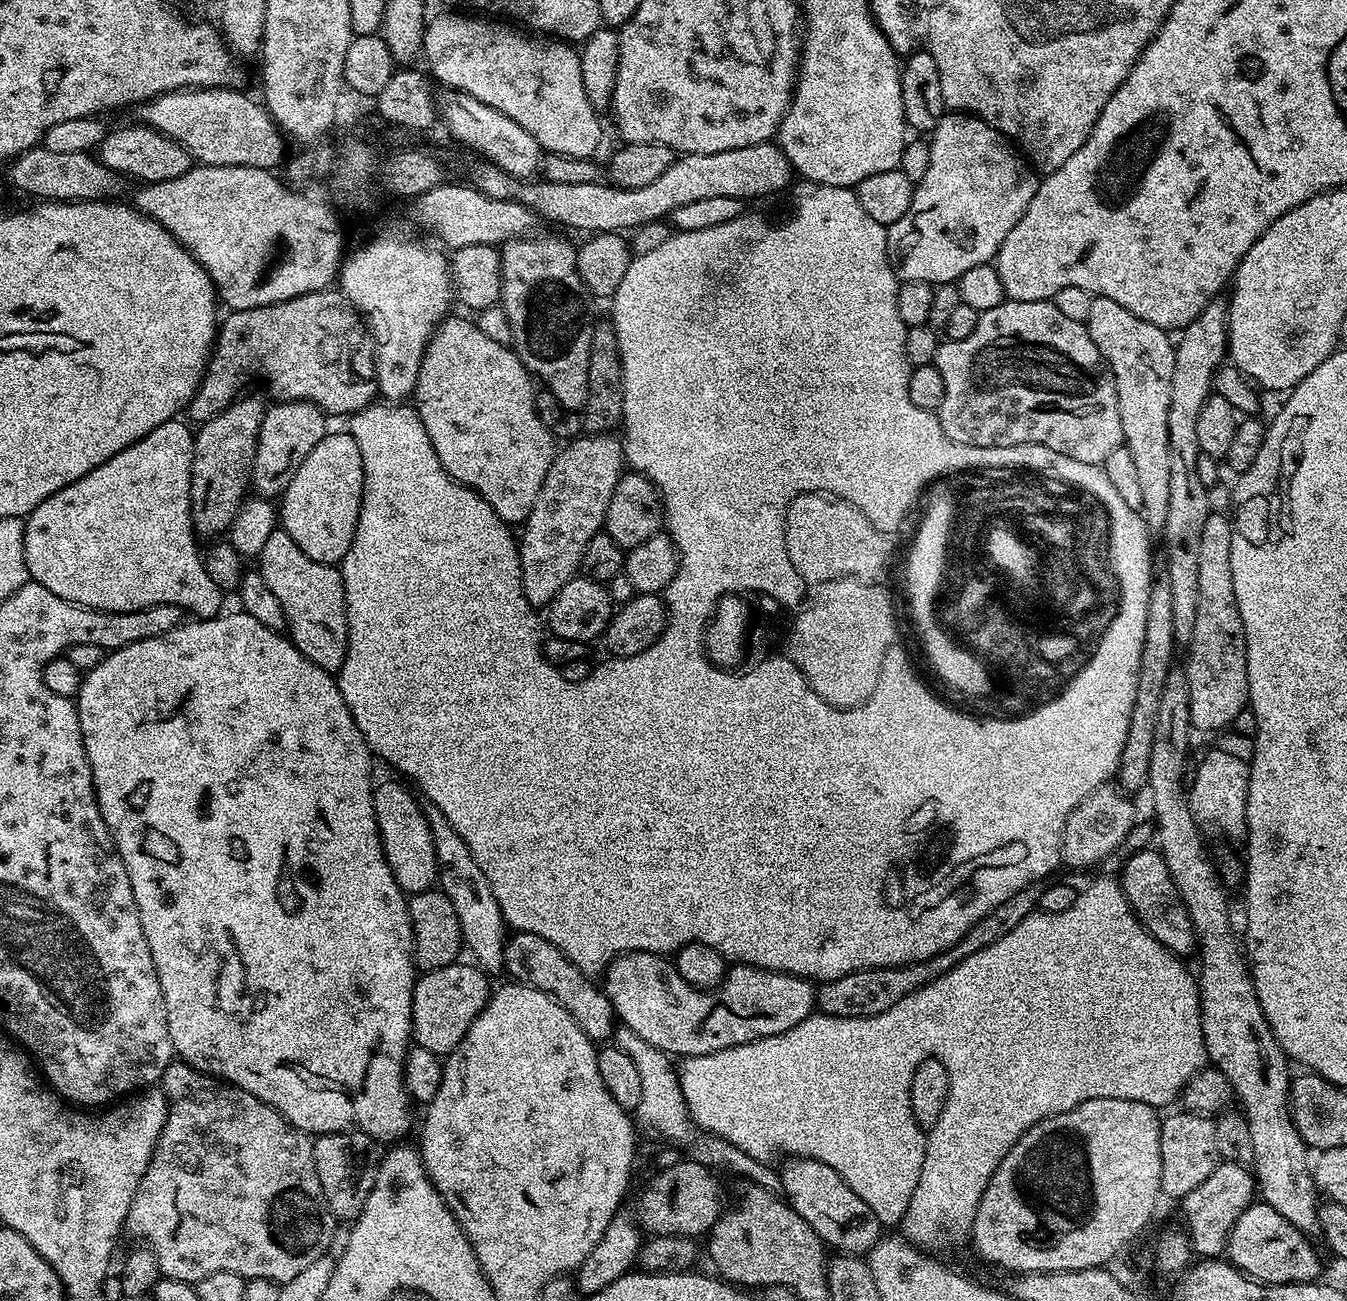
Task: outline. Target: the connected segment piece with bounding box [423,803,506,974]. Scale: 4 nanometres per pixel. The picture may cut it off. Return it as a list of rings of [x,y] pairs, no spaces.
[[[425,803],[423,809],[434,838],[438,888],[446,894],[446,898],[450,898],[450,902],[454,902],[454,910],[458,910],[458,922],[464,935],[464,948],[472,951],[471,959],[485,973],[503,973],[506,917],[498,906],[498,898],[494,898],[490,882],[486,882],[486,874],[478,870],[478,862],[474,862],[470,846],[462,842],[462,834],[454,828],[450,820],[445,818],[442,810],[438,810],[438,806],[430,803]]]

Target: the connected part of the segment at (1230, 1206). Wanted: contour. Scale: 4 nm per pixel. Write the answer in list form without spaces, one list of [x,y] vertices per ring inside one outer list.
[[[1231,1162],[1217,1163],[1216,1169],[1190,1194],[1182,1197],[1184,1204],[1184,1224],[1192,1251],[1200,1258],[1216,1258],[1225,1251],[1228,1235],[1238,1222],[1240,1215],[1254,1203],[1258,1196],[1255,1175],[1245,1165]]]

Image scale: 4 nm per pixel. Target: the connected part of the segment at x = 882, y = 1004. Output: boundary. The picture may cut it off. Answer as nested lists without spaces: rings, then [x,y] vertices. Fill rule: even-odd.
[[[1036,881],[1030,886],[1023,887],[1013,897],[1006,898],[1005,902],[996,906],[990,914],[986,914],[985,918],[980,919],[954,947],[948,949],[947,952],[931,956],[926,962],[903,964],[900,968],[867,968],[844,976],[837,975],[834,980],[823,981],[816,988],[816,1008],[821,1013],[838,1018],[866,1018],[890,1010],[890,1006],[894,1006],[894,1002],[902,1002],[906,994],[926,986],[932,980],[939,980],[942,974],[949,972],[958,962],[992,942],[996,942],[1010,930],[1014,930],[1023,918],[1039,907],[1045,887],[1043,881]]]

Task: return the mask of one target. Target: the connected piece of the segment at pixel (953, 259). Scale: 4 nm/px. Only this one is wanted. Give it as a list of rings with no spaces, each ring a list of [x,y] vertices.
[[[960,110],[953,111],[951,114],[945,114],[938,122],[936,131],[931,133],[930,170],[926,170],[926,178],[922,178],[915,185],[916,193],[910,202],[910,210],[906,210],[906,214],[902,214],[902,218],[898,218],[898,222],[887,225],[888,260],[891,262],[893,270],[896,271],[897,281],[917,280],[933,286],[950,284],[959,281],[960,276],[966,274],[966,270],[971,270],[972,267],[979,264],[989,263],[1002,246],[1006,234],[1010,234],[1010,230],[1014,230],[1018,218],[1022,218],[1022,214],[1026,214],[1026,206],[1030,206],[1030,198],[1034,198],[1037,183],[1037,173],[1030,167],[1027,159],[1013,147],[1008,137],[999,132],[997,128],[990,126],[985,120],[981,120],[975,114],[965,114]]]

